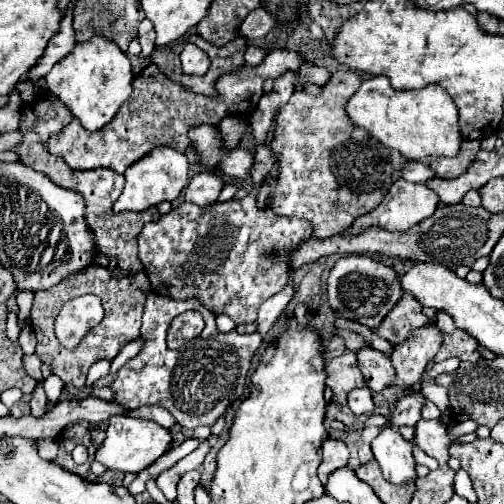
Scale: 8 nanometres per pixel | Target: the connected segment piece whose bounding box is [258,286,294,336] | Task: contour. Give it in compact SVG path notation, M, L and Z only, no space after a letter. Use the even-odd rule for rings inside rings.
M286 286L284 290L280 290L276 296L268 298L260 306L260 310L258 310L258 332L262 336L268 336L270 328L276 324L278 316L286 310L286 306L292 300L292 296L294 296L294 288L292 286Z

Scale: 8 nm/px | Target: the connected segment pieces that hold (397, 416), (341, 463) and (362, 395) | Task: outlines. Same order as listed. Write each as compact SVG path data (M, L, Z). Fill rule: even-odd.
M414 388L412 394L400 396L400 400L394 404L394 410L388 414L388 426L414 426L420 420L420 410L424 402L426 398L420 388Z
M328 438L322 444L322 452L324 452L324 456L322 456L322 462L318 468L318 478L324 484L324 480L328 480L328 476L330 476L330 472L344 468L348 464L348 448L342 440Z
M356 388L350 392L348 396L348 406L354 414L370 414L374 410L374 402L372 402L372 392L368 388Z

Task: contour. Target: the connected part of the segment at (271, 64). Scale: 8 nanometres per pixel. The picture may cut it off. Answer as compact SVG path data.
M272 50L266 54L260 66L256 68L242 68L240 72L220 76L216 82L218 98L200 96L194 92L188 92L178 82L170 80L162 70L142 70L142 72L154 72L152 76L136 76L132 86L134 92L128 98L128 102L120 108L116 118L108 122L102 130L88 132L84 126L74 118L68 126L64 126L58 134L52 134L48 140L48 152L58 154L64 158L64 162L72 170L94 170L94 168L110 168L118 174L124 174L124 170L142 158L146 152L150 152L156 146L170 146L174 150L184 152L188 148L188 128L200 126L200 124L218 124L228 114L240 114L244 116L254 112L254 104L258 104L262 96L262 82L266 78L278 78L286 70L292 70L298 74L298 68L302 64L302 58L296 52L290 50Z

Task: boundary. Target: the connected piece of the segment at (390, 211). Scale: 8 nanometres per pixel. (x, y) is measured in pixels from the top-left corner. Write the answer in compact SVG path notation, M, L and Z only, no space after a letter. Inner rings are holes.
M396 180L392 184L392 188L388 190L388 194L384 196L384 200L368 216L360 216L360 220L356 220L356 224L352 224L352 228L340 232L340 236L352 236L352 232L364 232L364 228L372 228L372 224L376 224L378 228L388 228L388 232L406 232L416 222L432 216L436 206L438 206L438 196L434 190L426 188L424 184Z

